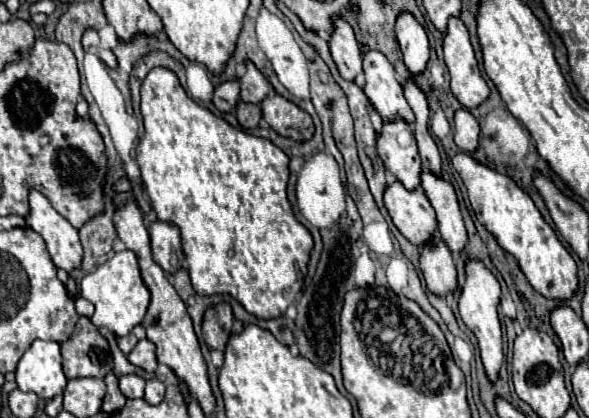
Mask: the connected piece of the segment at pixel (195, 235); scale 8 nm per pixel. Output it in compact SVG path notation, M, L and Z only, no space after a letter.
M155 67L145 77L141 85L141 113L145 135L137 145L137 165L145 193L159 221L179 227L193 289L205 297L229 295L257 319L285 317L287 307L301 293L313 251L313 237L295 219L287 199L289 157L271 141L245 135L197 105L171 69Z

